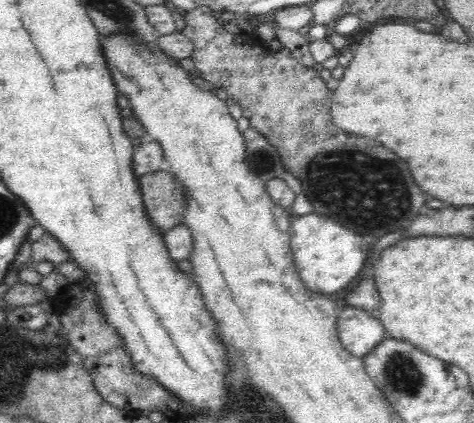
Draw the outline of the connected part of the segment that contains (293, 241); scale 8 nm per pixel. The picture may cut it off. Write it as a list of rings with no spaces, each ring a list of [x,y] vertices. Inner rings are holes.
[[[316,212],[293,217],[289,237],[293,261],[300,279],[308,289],[324,296],[340,292],[356,279],[370,250],[370,242],[364,240],[364,235],[360,238],[352,230],[346,230],[334,220]]]

